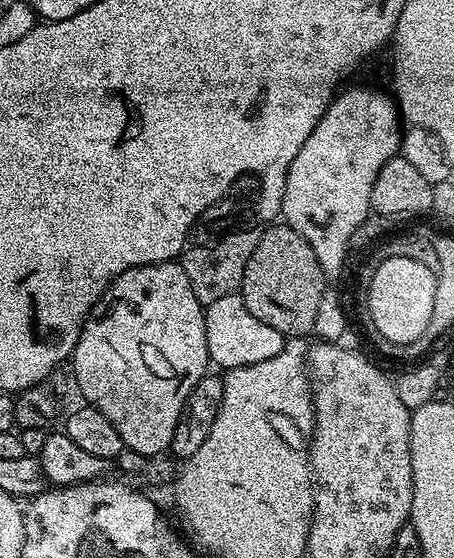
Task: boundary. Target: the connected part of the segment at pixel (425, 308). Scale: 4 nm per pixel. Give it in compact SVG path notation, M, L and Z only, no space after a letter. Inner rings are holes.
M405 256L385 260L373 273L367 292L369 311L377 332L393 344L402 346L417 340L417 336L425 332L429 316L433 316L434 295L435 274L425 265Z

